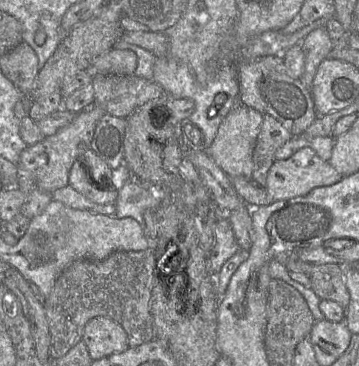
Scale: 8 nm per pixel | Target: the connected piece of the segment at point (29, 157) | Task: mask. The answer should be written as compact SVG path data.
M91 105L87 109L75 114L73 120L55 134L46 136L42 141L25 148L19 158L20 172L31 175L43 191L53 193L59 188L69 185L69 172L73 163L90 148L96 124L106 111L98 106Z

